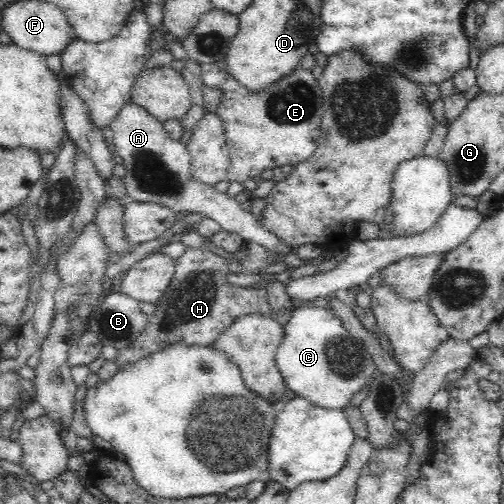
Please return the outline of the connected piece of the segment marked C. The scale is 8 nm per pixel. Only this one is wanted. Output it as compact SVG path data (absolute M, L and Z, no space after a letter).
M302 308L293 312L290 322L283 330L283 340L276 352L275 364L284 380L284 384L310 404L326 409L341 409L350 407L352 398L375 376L376 366L371 354L366 351L359 339L353 338L344 329L342 322L331 310L322 308Z

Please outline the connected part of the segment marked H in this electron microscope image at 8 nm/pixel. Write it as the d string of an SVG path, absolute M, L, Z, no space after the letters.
M204 246L200 250L185 250L185 253L175 260L175 274L170 282L165 296L159 301L158 312L149 318L147 328L143 330L142 335L136 340L132 348L118 351L116 367L118 370L127 365L137 364L144 357L150 356L151 353L162 350L168 345L188 345L188 346L211 346L214 340L220 334L234 323L236 318L243 315L254 315L266 317L270 315L269 300L267 293L263 290L255 291L252 287L234 287L228 286L224 282L224 274L228 272L226 260L220 258L220 255L208 252Z

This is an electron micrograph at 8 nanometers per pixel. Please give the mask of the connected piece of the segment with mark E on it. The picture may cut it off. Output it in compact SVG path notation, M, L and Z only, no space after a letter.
M299 65L290 76L284 76L262 92L250 92L233 78L226 79L221 87L222 102L216 113L222 123L225 146L229 148L230 162L226 179L230 182L242 183L262 174L264 170L273 170L285 164L296 165L314 154L321 138L323 103L322 89L311 71Z

